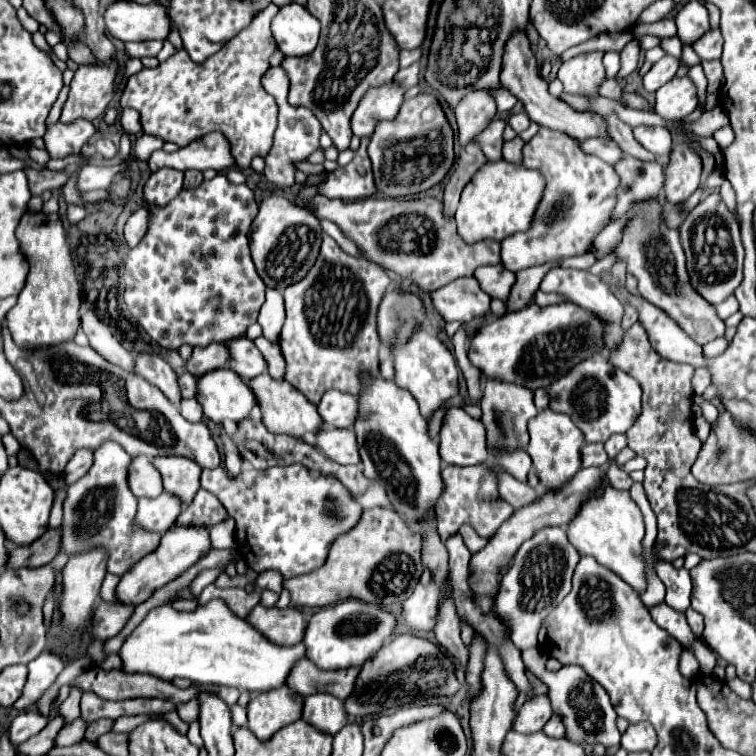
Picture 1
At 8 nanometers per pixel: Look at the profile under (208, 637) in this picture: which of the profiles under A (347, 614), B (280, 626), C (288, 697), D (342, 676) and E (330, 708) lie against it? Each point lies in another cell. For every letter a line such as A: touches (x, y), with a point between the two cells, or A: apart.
A: touches (304, 649)
B: touches (267, 638)
C: touches (268, 690)
D: touches (291, 668)
E: apart

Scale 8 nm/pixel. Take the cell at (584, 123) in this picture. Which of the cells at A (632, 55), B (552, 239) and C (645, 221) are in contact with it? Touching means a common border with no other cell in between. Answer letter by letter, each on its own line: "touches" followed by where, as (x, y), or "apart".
A: apart
B: touches (559, 130)
C: apart

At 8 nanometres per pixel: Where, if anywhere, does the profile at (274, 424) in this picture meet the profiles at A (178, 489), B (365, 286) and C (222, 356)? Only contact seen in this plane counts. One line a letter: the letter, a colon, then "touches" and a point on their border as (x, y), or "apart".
A: apart
B: touches (300, 392)
C: apart

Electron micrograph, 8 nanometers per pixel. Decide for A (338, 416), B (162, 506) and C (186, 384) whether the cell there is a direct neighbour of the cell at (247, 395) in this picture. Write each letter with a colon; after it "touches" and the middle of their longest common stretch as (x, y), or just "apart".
A: apart
B: apart
C: touches (196, 388)

